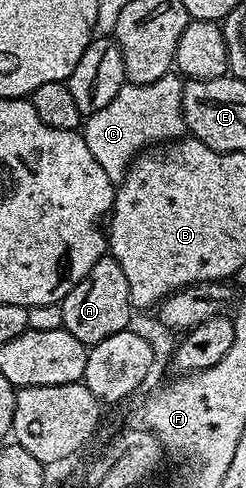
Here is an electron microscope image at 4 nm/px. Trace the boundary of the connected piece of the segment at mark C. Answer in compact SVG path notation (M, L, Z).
M175 72L161 76L159 83L153 86L125 84L121 92L117 92L117 96L113 96L113 100L109 100L109 104L101 108L101 112L86 115L81 133L85 144L89 144L89 152L93 152L93 160L97 160L101 168L105 168L105 176L112 180L122 179L148 148L184 137L181 104L183 84L184 79Z

